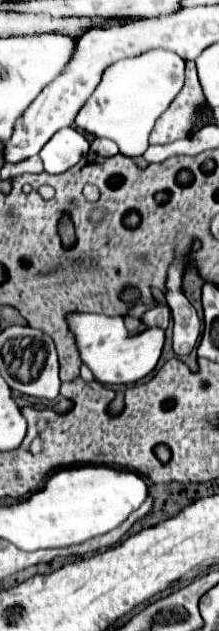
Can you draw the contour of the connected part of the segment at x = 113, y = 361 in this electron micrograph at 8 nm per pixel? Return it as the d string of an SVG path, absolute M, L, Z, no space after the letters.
M84 312L66 314L68 330L76 340L76 348L80 352L82 364L86 364L94 378L102 384L134 384L148 376L162 354L164 334L160 328L150 328L136 336L130 336L122 316L96 316Z

